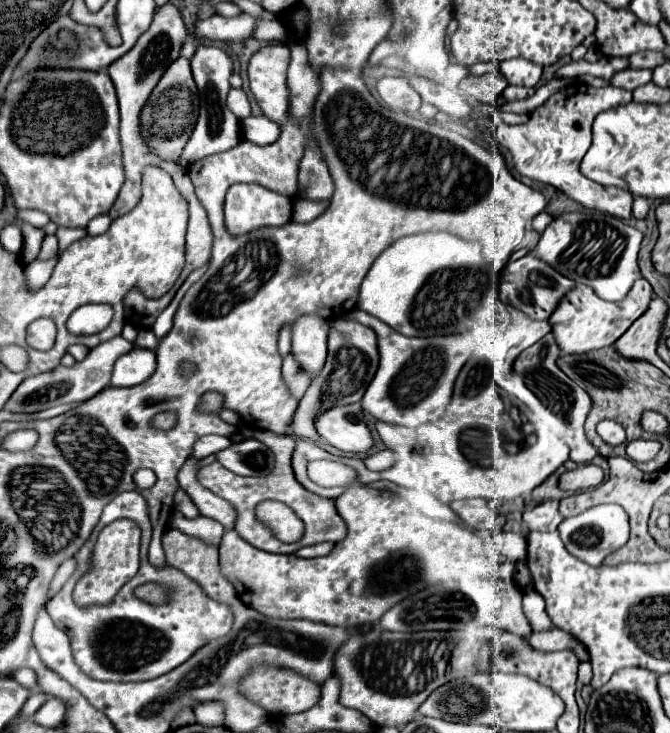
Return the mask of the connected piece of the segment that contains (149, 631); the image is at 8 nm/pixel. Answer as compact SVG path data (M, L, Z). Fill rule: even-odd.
M138 491L120 493L114 501L104 507L104 513L94 527L94 537L90 537L82 549L76 553L78 571L68 579L68 583L50 599L46 611L54 619L58 627L68 629L68 637L72 641L72 653L78 667L100 681L148 681L156 679L178 665L186 663L204 643L212 639L226 637L232 629L232 609L216 599L204 595L202 587L194 583L188 575L180 573L174 567L152 567L148 563L148 503ZM114 519L134 519L142 529L142 545L140 545L140 571L130 579L128 585L120 589L116 601L106 607L78 607L72 601L72 589L90 568L92 547L96 543L96 533L102 531ZM146 581L170 585L176 589L174 597L166 605L148 605L134 597L134 589Z

